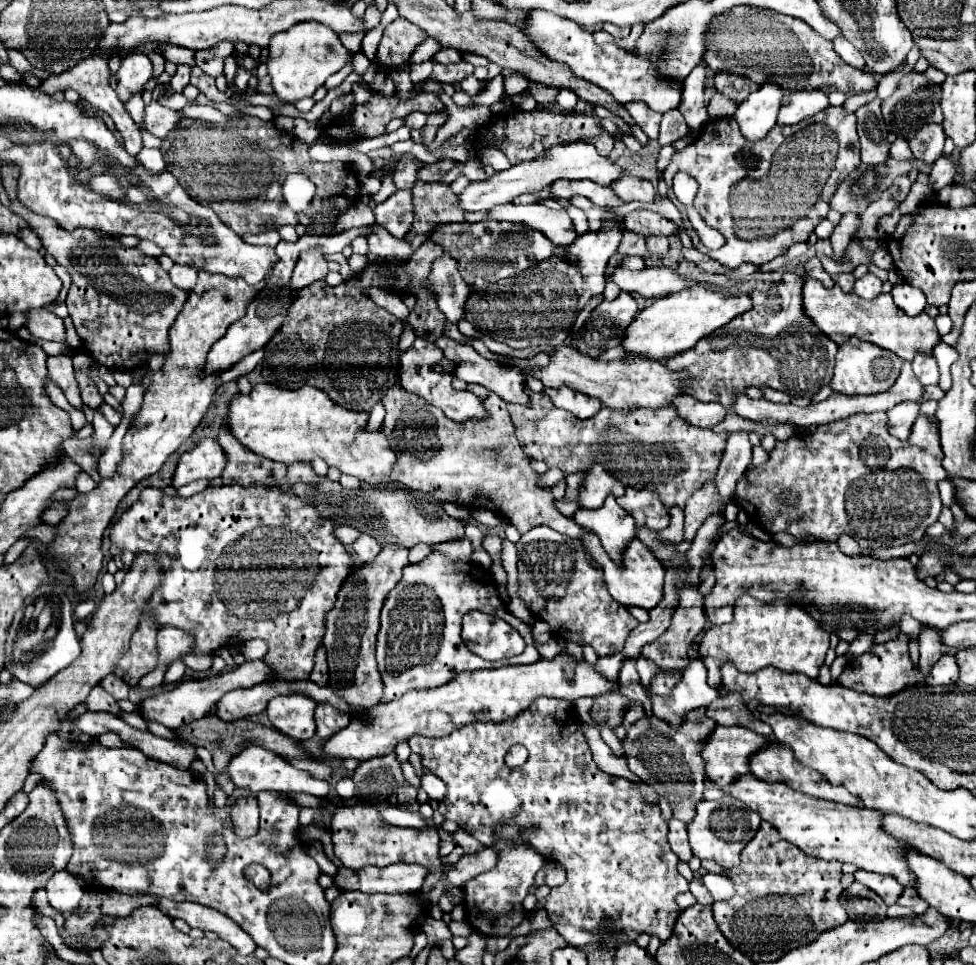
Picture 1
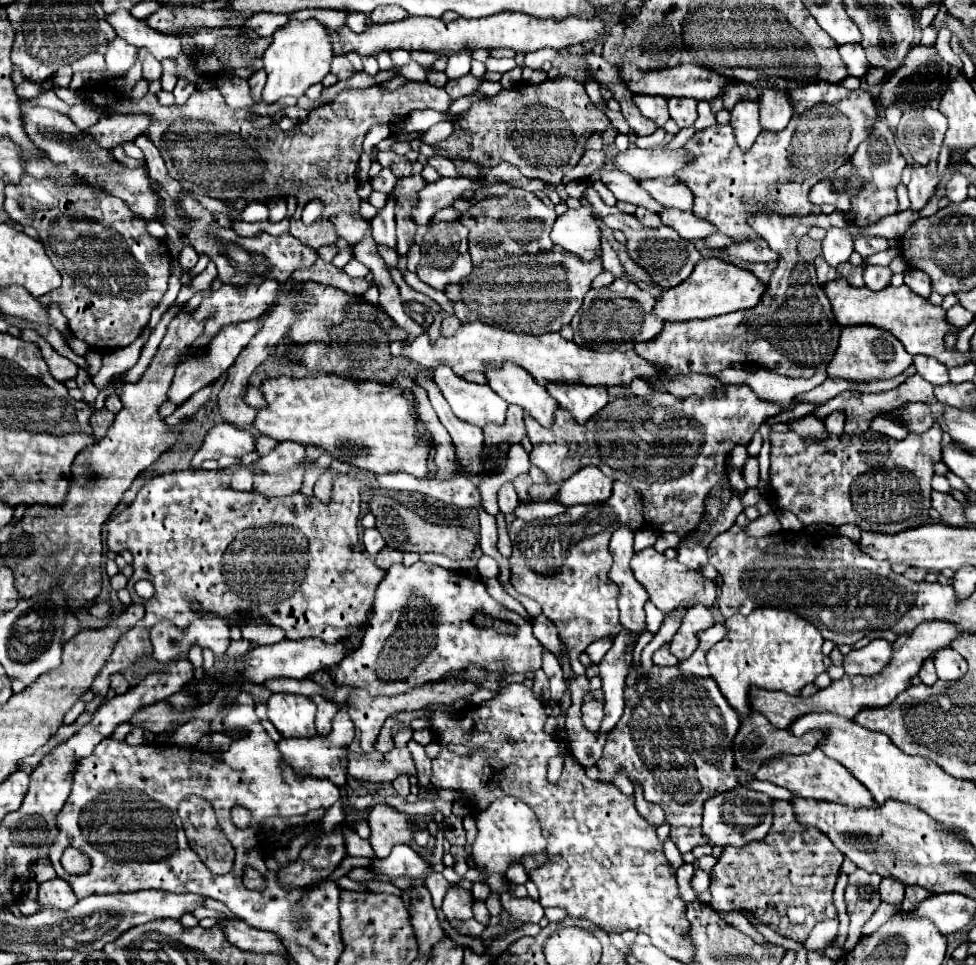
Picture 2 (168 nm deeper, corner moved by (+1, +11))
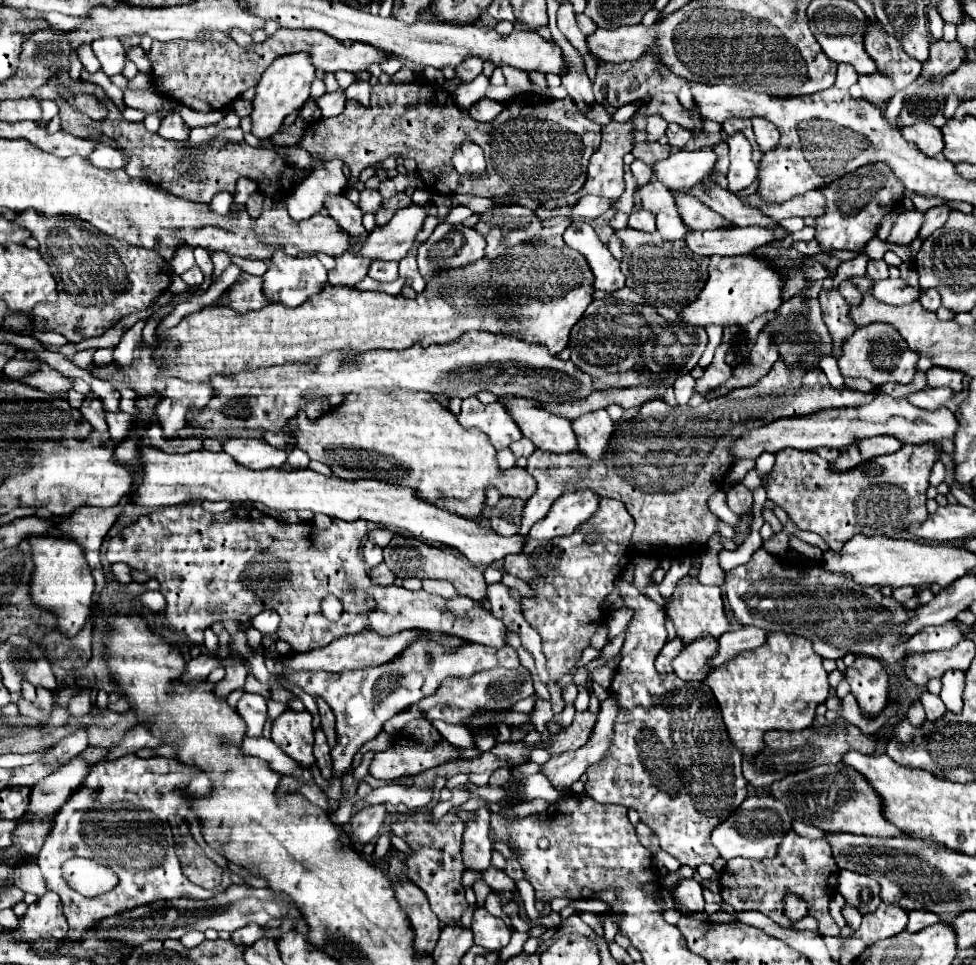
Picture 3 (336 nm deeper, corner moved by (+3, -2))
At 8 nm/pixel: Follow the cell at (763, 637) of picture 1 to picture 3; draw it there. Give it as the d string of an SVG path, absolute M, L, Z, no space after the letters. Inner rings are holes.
M770 633L766 645L754 651L744 651L740 657L732 659L730 663L716 667L706 681L718 701L728 737L734 743L734 747L740 749L746 761L754 761L754 757L764 749L762 737L766 731L810 727L816 719L816 707L826 703L826 699L830 697L828 675L822 667L822 657L812 649L812 641L786 633Z

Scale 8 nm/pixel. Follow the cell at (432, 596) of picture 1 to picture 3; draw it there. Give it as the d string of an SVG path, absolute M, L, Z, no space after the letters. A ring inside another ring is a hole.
M420 639L412 643L398 659L370 667L370 669L360 669L360 671L346 671L346 673L286 673L282 671L284 679L302 691L306 691L312 697L322 697L330 709L336 715L336 733L338 733L338 743L332 749L332 763L334 763L334 777L346 779L346 769L352 765L354 755L358 749L374 739L380 731L382 725L394 717L398 711L414 705L422 697L428 697L436 693L440 683L446 677L470 677L472 673L478 671L488 671L494 667L504 667L504 669L516 669L520 667L516 651L506 645L502 649L492 649L486 645L470 643L458 651L444 649L436 643L428 643L426 639Z

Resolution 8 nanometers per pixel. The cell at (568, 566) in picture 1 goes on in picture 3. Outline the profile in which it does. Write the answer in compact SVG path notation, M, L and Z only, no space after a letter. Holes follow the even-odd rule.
M602 499L598 513L590 521L582 523L578 531L568 537L558 537L548 543L528 541L524 551L518 555L508 555L504 559L506 573L512 573L526 581L534 591L534 599L522 599L524 619L542 637L542 653L546 657L548 669L548 691L552 695L554 715L562 713L564 699L558 679L570 673L578 665L582 651L590 645L590 637L602 625L602 607L606 595L614 591L614 579L620 577L622 569L630 563L634 519L626 511L622 501Z

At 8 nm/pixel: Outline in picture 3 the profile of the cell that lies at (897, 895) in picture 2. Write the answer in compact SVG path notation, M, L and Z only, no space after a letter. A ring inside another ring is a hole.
M880 903L874 913L862 919L862 925L854 935L862 939L866 945L872 945L886 937L894 937L902 933L906 929L906 921L908 921L908 915L904 909L898 909L898 905Z

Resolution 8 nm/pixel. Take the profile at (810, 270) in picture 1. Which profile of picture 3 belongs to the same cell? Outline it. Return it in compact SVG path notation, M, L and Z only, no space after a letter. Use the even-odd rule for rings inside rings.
M838 289L820 291L820 305L822 305L822 319L832 335L832 355L838 359L842 353L842 343L850 333L854 333L856 325L850 321L850 307L838 293Z

